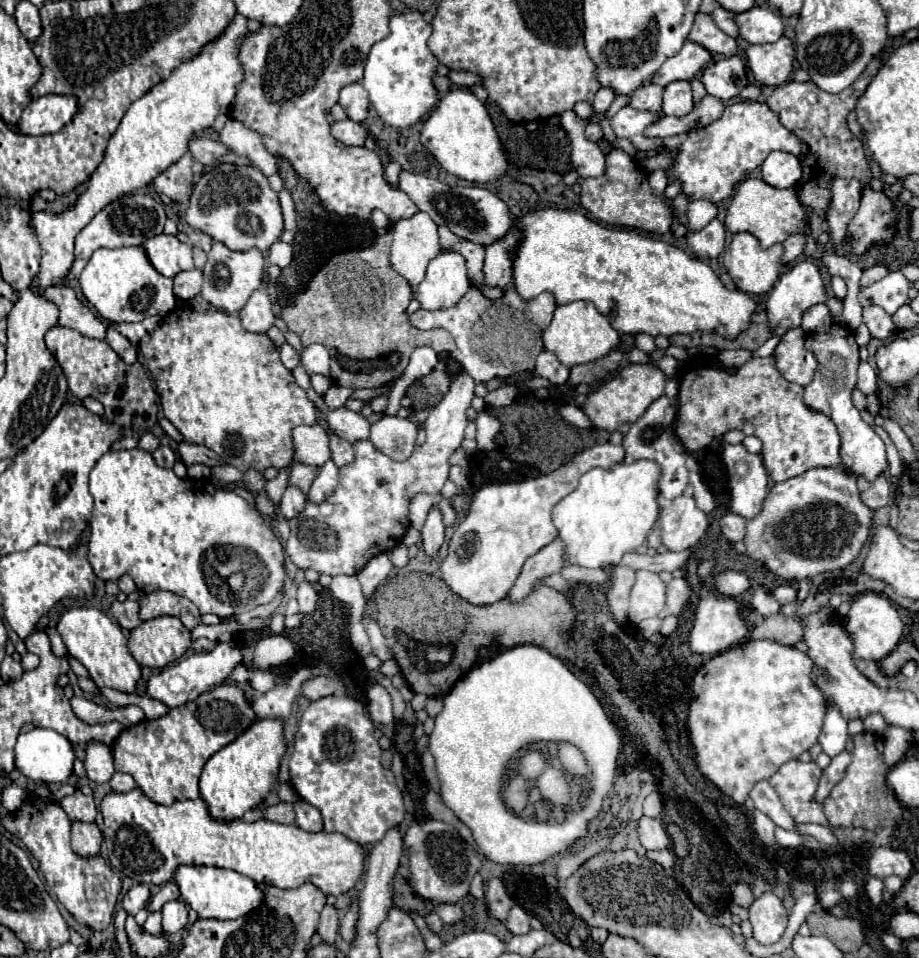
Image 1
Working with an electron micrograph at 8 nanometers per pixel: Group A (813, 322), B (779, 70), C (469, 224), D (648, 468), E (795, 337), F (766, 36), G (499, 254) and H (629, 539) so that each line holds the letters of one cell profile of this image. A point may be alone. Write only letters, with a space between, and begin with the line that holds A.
A
B
C
D H
E
F
G

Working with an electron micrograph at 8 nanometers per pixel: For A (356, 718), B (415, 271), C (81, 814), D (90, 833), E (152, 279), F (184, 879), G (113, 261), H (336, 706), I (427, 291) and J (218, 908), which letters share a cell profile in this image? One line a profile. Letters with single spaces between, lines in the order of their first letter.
A H
B
C
D
E G
F J
I

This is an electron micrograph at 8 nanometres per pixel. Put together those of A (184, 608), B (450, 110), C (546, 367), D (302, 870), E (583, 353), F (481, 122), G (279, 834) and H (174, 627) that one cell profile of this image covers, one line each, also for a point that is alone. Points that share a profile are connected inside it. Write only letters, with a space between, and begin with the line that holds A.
A
B F
C
D G
E
H

